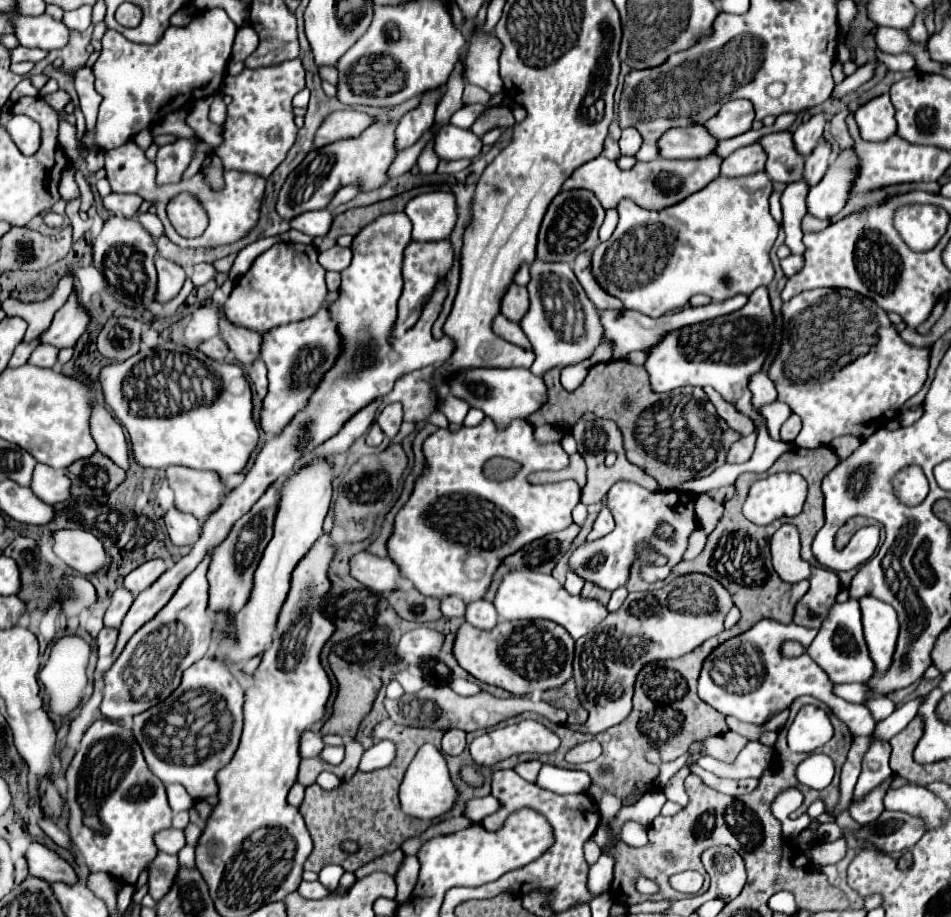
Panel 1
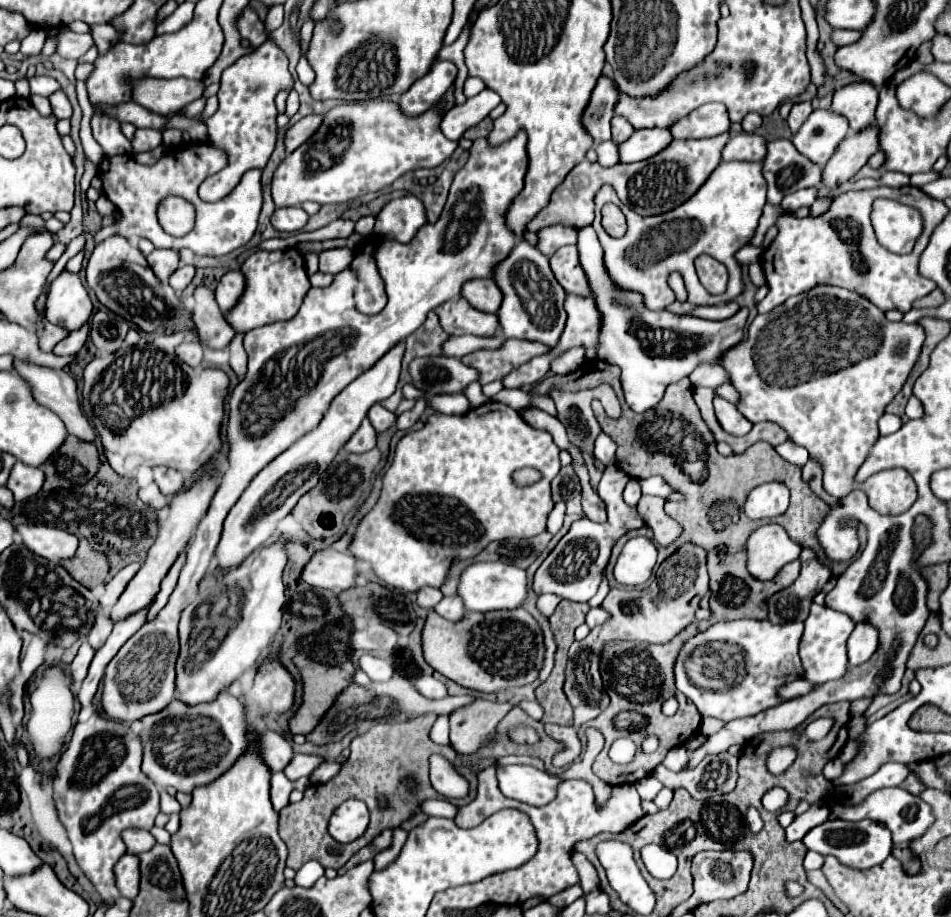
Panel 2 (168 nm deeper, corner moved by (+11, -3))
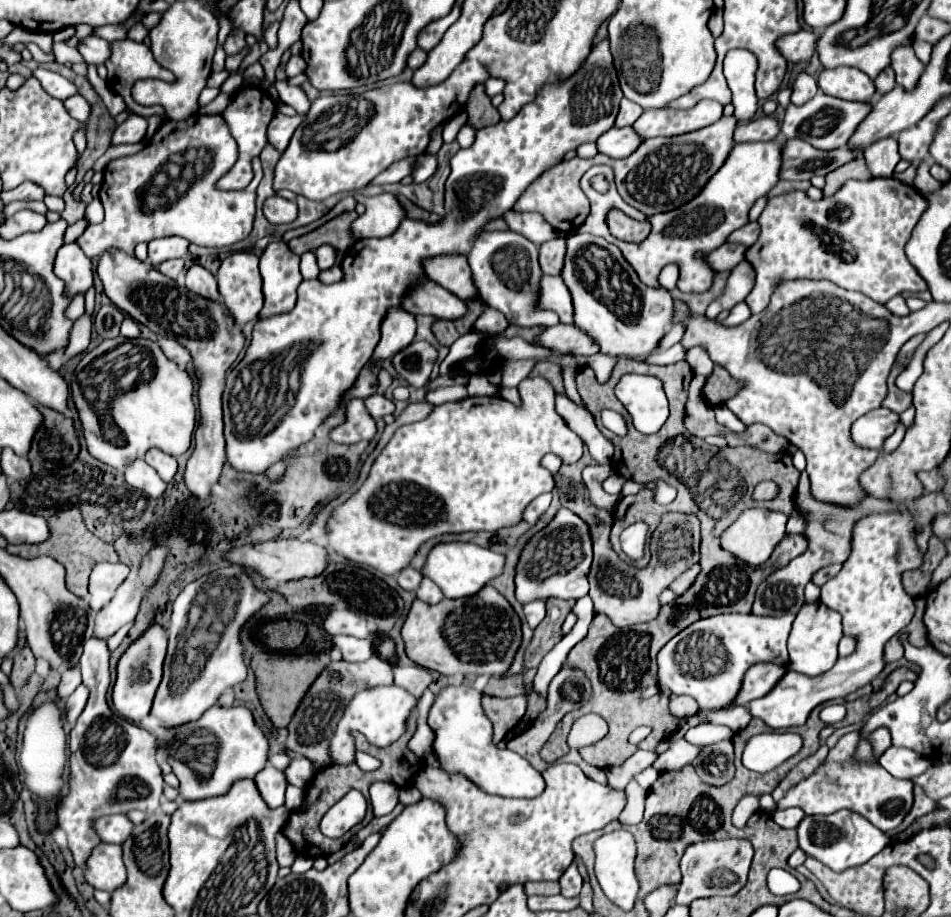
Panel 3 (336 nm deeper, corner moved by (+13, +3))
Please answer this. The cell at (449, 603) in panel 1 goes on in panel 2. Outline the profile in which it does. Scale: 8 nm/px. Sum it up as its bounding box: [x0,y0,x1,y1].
[415,587,443,609]

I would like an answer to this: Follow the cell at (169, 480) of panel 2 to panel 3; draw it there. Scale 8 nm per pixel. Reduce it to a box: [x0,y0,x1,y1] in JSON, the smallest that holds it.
[145,449,177,483]

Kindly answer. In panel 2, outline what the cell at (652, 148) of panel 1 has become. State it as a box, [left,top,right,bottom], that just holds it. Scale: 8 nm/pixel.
[595,141,619,167]

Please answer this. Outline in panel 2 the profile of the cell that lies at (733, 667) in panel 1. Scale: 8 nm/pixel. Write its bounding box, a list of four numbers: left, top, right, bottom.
[675,619,803,721]

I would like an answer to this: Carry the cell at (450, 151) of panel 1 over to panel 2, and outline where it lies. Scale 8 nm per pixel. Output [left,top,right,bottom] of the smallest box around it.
[273,99,457,207]

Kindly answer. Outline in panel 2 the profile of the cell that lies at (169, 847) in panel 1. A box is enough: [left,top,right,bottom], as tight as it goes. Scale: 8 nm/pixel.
[123,829,155,855]

